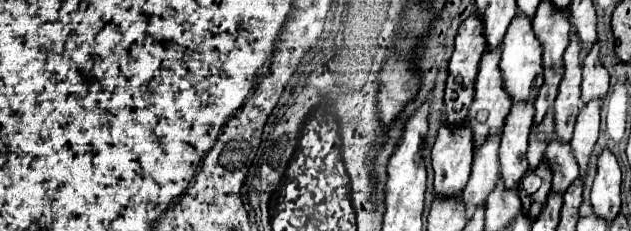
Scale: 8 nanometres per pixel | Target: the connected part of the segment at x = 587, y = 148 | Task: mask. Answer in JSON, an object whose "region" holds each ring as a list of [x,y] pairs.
{"region":[[[589,101],[575,123],[575,133],[571,139],[571,147],[575,151],[575,159],[581,167],[581,177],[587,171],[587,163],[589,163],[589,155],[593,151],[593,145],[597,141],[599,135],[599,101]]]}

